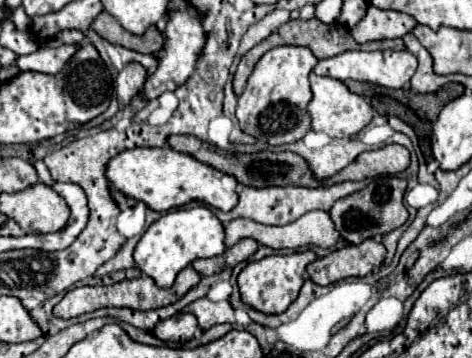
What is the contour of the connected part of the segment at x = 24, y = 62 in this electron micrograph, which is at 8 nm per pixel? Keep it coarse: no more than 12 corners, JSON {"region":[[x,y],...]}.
{"region":[[74,45],[48,47],[20,55],[20,71],[58,73],[76,53]]}

